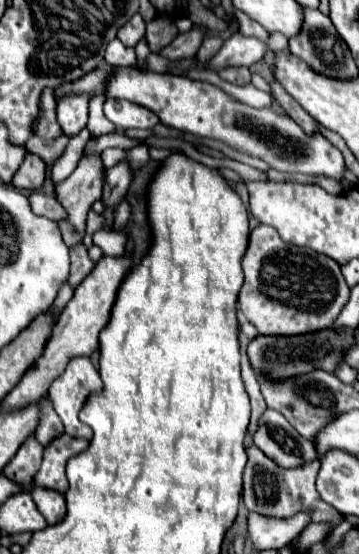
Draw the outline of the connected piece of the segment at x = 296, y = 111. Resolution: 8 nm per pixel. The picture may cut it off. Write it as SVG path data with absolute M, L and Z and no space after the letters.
M272 81L270 83L270 89L272 89L272 95L274 95L274 99L280 103L280 107L306 131L306 133L314 133L314 131L318 131L316 129L316 121L282 89L282 85L278 85L278 81Z

